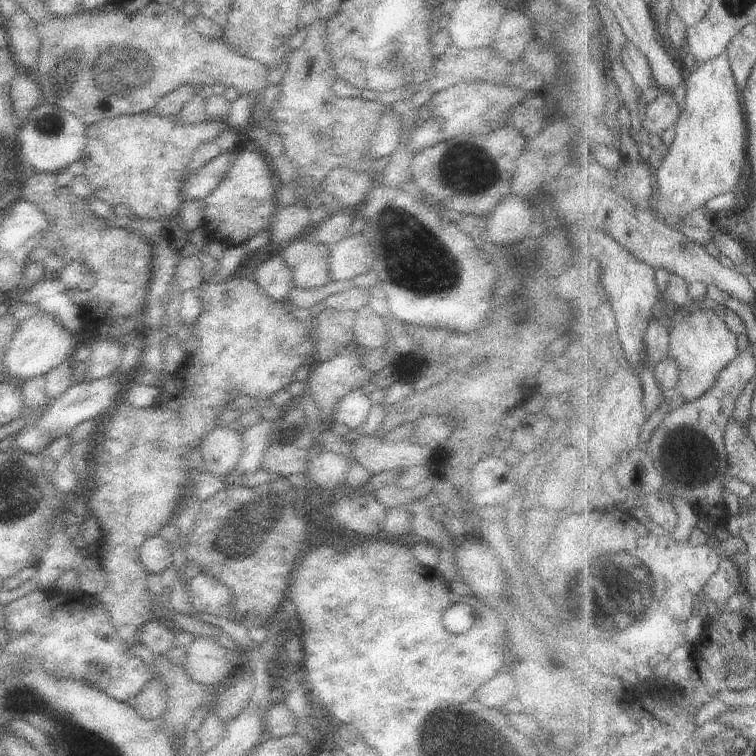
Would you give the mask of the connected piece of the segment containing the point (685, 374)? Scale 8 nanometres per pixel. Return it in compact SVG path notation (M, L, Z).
M692 301L689 314L684 315L683 319L671 330L668 356L677 362L681 370L676 392L685 401L694 401L707 394L727 365L739 356L737 333L727 326L727 322L716 310L703 310L702 301Z

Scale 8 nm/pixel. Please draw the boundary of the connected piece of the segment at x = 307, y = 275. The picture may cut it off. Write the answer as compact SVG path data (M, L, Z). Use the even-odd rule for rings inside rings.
M303 236L285 245L281 258L291 270L293 286L309 290L329 282L329 254L328 246L319 241L309 242Z

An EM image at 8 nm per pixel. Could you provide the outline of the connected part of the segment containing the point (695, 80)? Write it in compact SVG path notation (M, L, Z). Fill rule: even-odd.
M723 51L719 56L700 63L692 72L686 73L685 80L685 107L677 124L673 126L676 134L668 147L667 156L656 170L657 184L651 195L650 210L671 227L677 227L687 214L704 208L705 202L711 198L725 192L734 192L747 170L749 124L747 112L743 108L742 88L735 80L729 54Z

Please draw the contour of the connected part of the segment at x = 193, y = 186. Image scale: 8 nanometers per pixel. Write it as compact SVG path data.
M235 149L223 150L213 160L209 160L203 168L199 168L195 174L185 176L181 188L183 200L204 200L211 194L217 184L221 182L223 174L231 168L231 162L235 158Z

